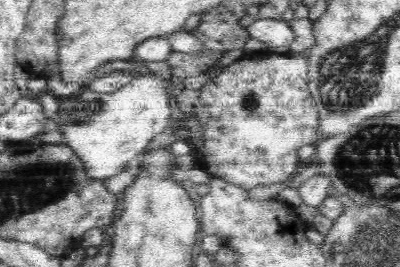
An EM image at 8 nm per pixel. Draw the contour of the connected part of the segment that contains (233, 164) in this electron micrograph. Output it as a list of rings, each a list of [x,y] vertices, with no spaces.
[[[267,51],[257,55],[246,54],[227,65],[200,88],[194,110],[205,132],[205,144],[203,152],[195,158],[195,166],[199,164],[197,167],[209,170],[213,176],[246,191],[259,184],[265,186],[281,183],[298,174],[303,167],[299,159],[299,148],[305,144],[316,145],[321,136],[316,106],[309,96],[307,82],[308,57],[304,53]]]

